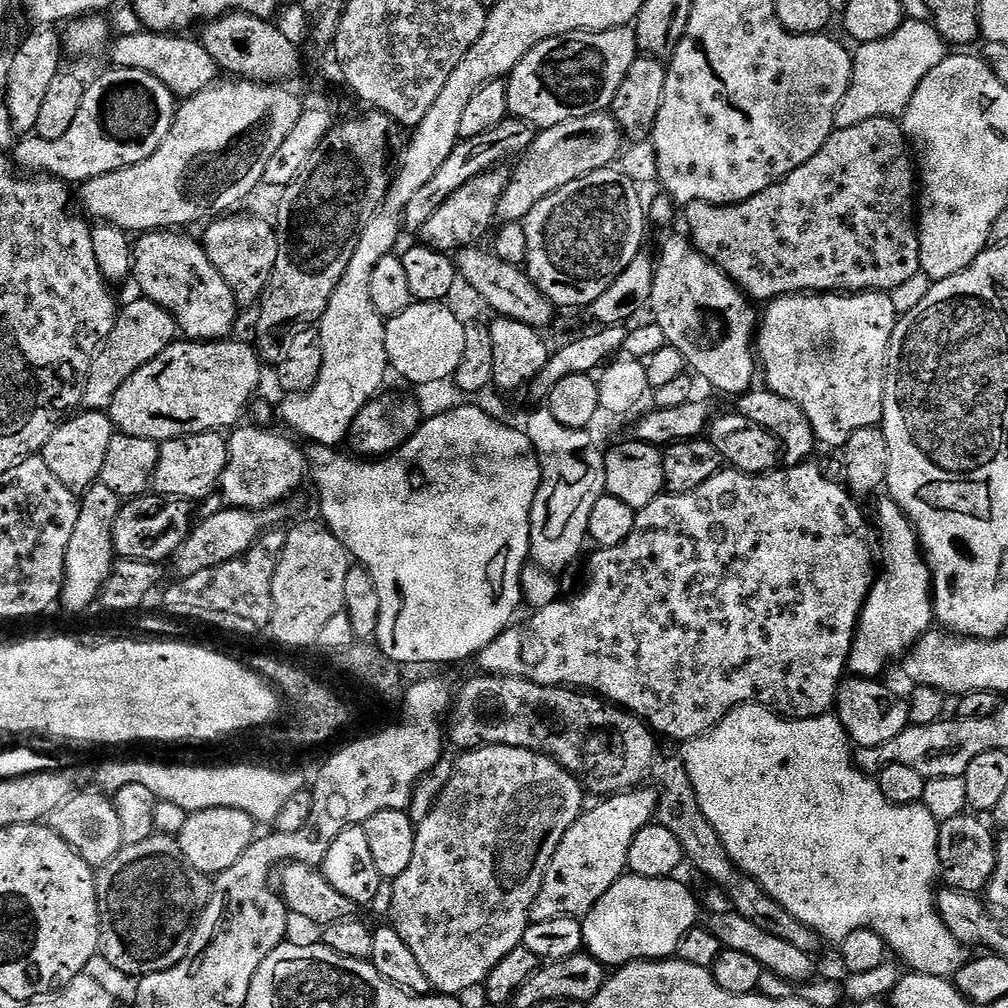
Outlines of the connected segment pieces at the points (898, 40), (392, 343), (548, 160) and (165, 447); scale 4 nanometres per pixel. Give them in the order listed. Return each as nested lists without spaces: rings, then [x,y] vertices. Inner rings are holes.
[[[905,19],[894,34],[878,42],[859,45],[854,52],[846,98],[842,98],[836,111],[836,128],[858,126],[879,116],[903,117],[922,78],[926,78],[926,74],[930,74],[930,70],[934,70],[934,66],[938,66],[949,52],[949,45],[938,34],[935,24],[928,20]]]
[[[413,302],[406,310],[396,316],[387,317],[384,329],[386,330],[386,354],[393,373],[397,372],[404,380],[412,384],[436,384],[439,380],[451,381],[458,370],[458,362],[462,362],[462,354],[466,351],[466,324],[460,321],[448,309],[444,302],[422,304]]]
[[[607,111],[586,114],[582,118],[570,118],[570,122],[558,122],[558,126],[537,131],[532,145],[515,161],[516,172],[511,173],[508,186],[502,194],[502,202],[496,211],[501,225],[523,222],[550,194],[562,186],[570,186],[578,178],[594,170],[615,165],[621,155],[622,133],[616,125],[616,117]]]
[[[219,432],[190,434],[182,438],[166,440],[160,444],[156,473],[151,487],[155,495],[174,500],[197,502],[217,491],[222,474],[228,465],[228,442]]]

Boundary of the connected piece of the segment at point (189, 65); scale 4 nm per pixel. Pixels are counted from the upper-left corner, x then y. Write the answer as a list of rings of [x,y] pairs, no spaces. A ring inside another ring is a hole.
[[[141,30],[133,36],[116,36],[110,44],[111,63],[117,68],[133,68],[146,74],[154,74],[154,78],[161,80],[177,98],[196,96],[217,83],[218,69],[214,58],[210,58],[199,39],[187,40],[186,37],[184,34],[165,34],[147,30]]]

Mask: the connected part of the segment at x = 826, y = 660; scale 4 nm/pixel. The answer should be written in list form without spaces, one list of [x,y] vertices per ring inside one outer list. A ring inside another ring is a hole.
[[[812,462],[793,464],[779,470],[761,472],[759,476],[737,472],[728,466],[714,473],[694,490],[661,494],[654,498],[650,506],[637,511],[634,530],[630,530],[626,542],[593,551],[592,561],[588,564],[588,585],[581,592],[574,593],[569,600],[559,598],[544,609],[533,611],[532,617],[525,624],[513,623],[511,628],[490,642],[490,646],[479,652],[479,671],[484,674],[517,676],[551,688],[563,686],[573,690],[587,690],[631,712],[633,716],[639,716],[653,733],[661,737],[669,736],[679,742],[687,742],[709,732],[727,712],[741,704],[760,704],[790,720],[829,715],[836,702],[836,691],[846,676],[848,655],[852,652],[852,640],[856,636],[856,626],[860,623],[860,611],[874,583],[874,544],[868,541],[868,524],[864,521],[864,512],[855,504],[857,501],[850,495],[849,489],[843,483],[835,484],[830,477],[823,476],[814,465]]]

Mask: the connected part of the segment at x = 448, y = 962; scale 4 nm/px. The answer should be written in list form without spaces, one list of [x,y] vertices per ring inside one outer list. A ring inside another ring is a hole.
[[[486,746],[468,750],[459,761],[455,761],[452,769],[452,776],[444,781],[444,788],[440,791],[440,796],[432,804],[425,820],[416,824],[416,841],[414,842],[414,858],[410,858],[410,866],[406,866],[406,871],[401,876],[391,881],[392,888],[392,920],[391,927],[395,928],[398,934],[402,934],[402,942],[410,946],[414,958],[418,958],[418,966],[422,966],[422,974],[426,974],[428,987],[433,993],[441,996],[463,997],[463,992],[468,992],[471,988],[479,989],[483,985],[484,979],[510,954],[510,950],[521,947],[524,943],[524,935],[532,918],[532,907],[538,898],[538,890],[544,881],[544,871],[554,858],[554,850],[566,838],[566,830],[574,826],[574,822],[585,811],[584,796],[586,789],[572,773],[567,772],[564,767],[553,760],[550,756],[544,756],[541,752],[532,752],[529,748],[519,748],[518,746]]]

